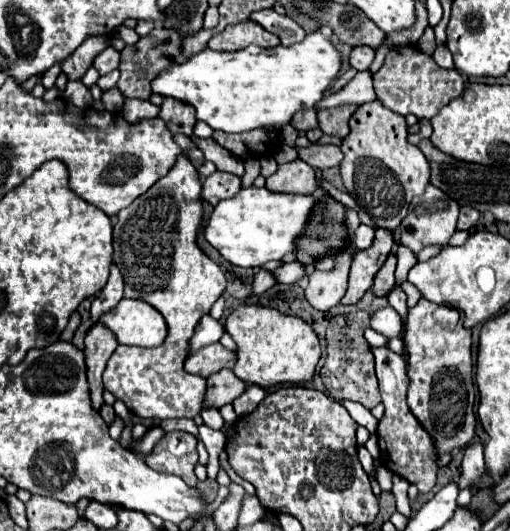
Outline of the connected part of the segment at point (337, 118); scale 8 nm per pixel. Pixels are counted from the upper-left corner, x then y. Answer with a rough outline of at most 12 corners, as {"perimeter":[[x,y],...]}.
{"perimeter":[[357,106],[317,110],[319,128],[331,136],[349,134]]}

